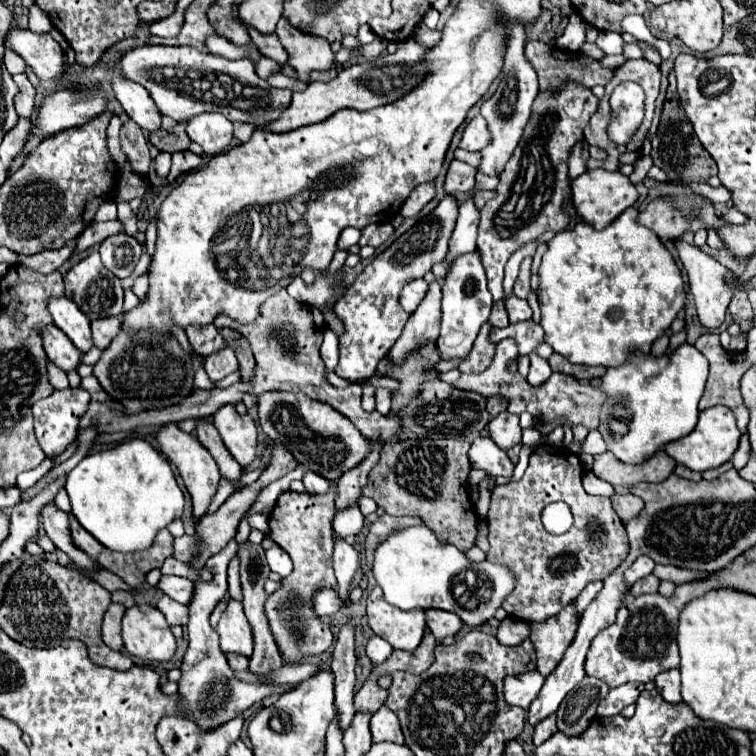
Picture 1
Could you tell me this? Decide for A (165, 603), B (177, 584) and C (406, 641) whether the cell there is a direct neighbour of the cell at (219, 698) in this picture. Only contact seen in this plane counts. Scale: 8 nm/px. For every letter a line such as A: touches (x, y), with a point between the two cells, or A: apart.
A: touches (188, 615)
B: touches (193, 593)
C: apart

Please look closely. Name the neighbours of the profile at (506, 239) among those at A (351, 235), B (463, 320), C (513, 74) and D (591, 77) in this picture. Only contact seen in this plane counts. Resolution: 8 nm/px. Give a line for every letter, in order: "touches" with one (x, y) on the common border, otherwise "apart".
A: apart
B: touches (485, 275)
C: touches (521, 136)
D: touches (565, 82)

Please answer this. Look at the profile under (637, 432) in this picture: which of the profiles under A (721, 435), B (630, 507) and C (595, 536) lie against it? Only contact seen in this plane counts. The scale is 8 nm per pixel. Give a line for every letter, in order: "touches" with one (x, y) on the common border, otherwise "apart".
A: touches (685, 434)
B: apart
C: apart

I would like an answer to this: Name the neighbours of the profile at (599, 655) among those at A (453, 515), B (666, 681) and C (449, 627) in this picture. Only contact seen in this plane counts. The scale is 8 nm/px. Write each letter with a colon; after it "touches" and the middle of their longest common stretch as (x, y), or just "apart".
A: apart
B: touches (665, 670)
C: apart

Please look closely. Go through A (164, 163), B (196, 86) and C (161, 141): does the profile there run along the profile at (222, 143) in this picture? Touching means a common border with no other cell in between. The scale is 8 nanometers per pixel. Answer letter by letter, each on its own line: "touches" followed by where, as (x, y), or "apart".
A: apart
B: touches (212, 112)
C: touches (186, 133)

